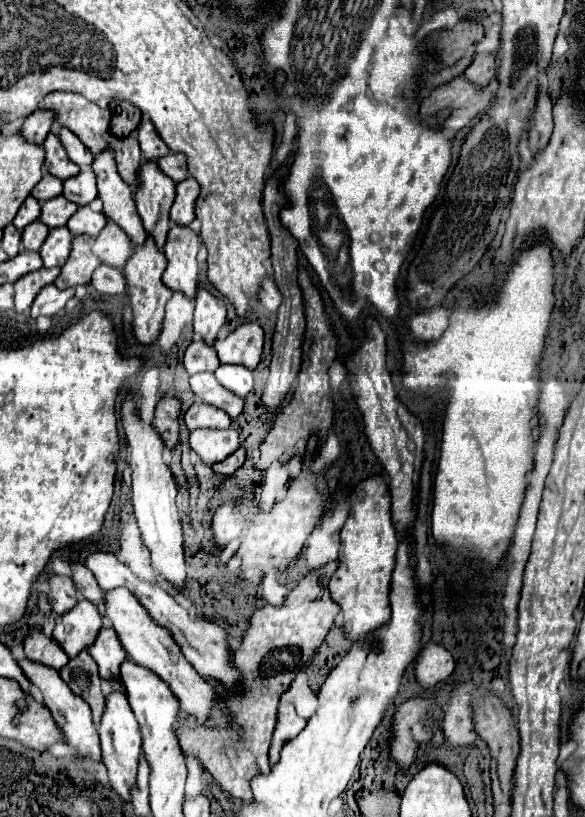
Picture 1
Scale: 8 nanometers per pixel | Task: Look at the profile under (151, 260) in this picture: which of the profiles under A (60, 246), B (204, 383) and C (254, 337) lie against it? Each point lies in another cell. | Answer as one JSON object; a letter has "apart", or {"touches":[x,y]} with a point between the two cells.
{"A":"apart","B":"apart","C":"apart"}

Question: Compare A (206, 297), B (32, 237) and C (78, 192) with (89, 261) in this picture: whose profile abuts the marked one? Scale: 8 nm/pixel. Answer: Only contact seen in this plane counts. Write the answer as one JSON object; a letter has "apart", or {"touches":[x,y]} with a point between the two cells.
{"A":"apart","B":"apart","C":"apart"}

